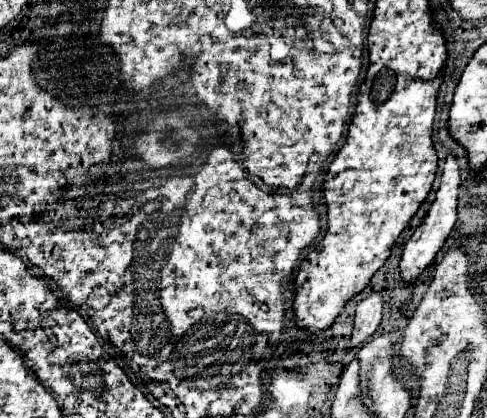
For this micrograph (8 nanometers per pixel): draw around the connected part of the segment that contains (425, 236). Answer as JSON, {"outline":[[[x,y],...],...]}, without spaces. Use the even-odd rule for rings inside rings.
{"outline":[[[450,155],[444,163],[444,173],[442,173],[442,183],[440,189],[436,191],[436,201],[432,203],[428,215],[424,217],[422,225],[414,231],[410,241],[404,245],[402,259],[400,259],[400,277],[404,283],[414,283],[420,273],[434,261],[436,253],[442,249],[444,241],[448,239],[454,223],[456,223],[456,205],[458,205],[458,185],[460,185],[460,175],[458,175],[458,161]]]}

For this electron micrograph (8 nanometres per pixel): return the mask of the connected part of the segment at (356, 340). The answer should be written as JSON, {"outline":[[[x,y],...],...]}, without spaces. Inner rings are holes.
{"outline":[[[372,293],[370,297],[366,297],[364,301],[360,301],[356,305],[356,317],[354,317],[354,331],[352,331],[352,339],[350,339],[350,349],[362,345],[364,341],[368,341],[380,327],[382,321],[382,295],[380,293]]]}

